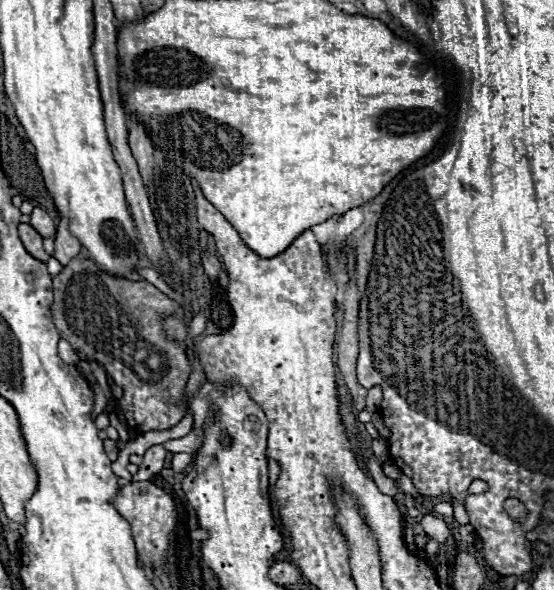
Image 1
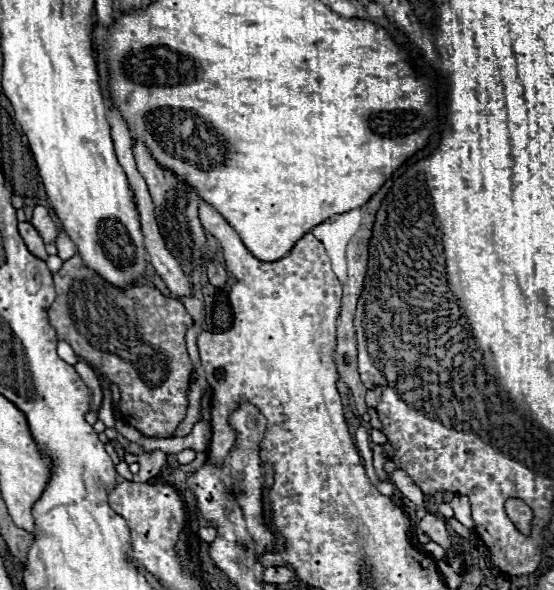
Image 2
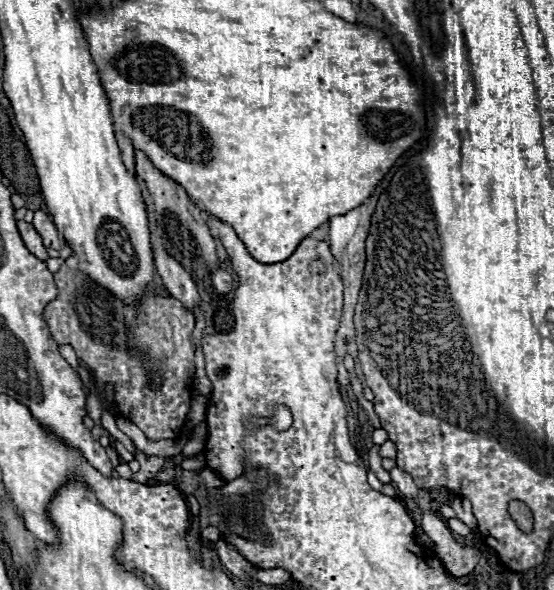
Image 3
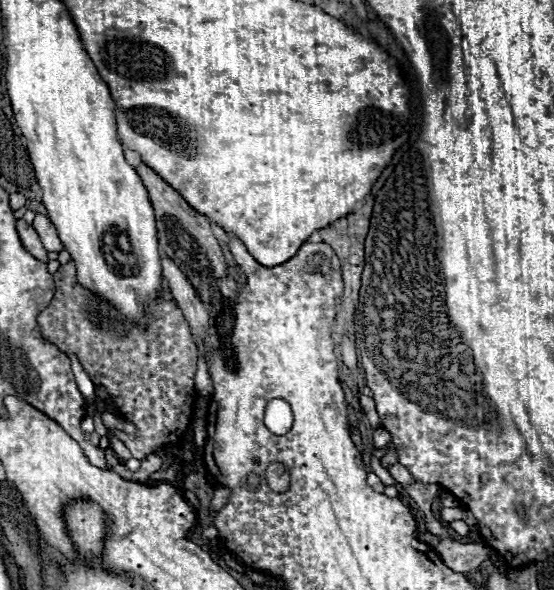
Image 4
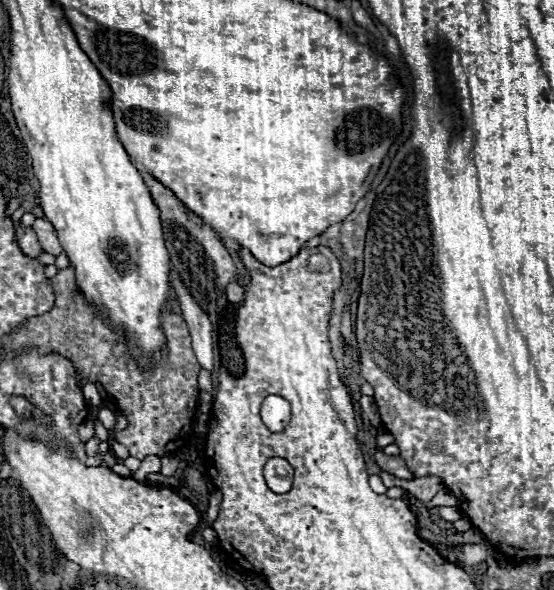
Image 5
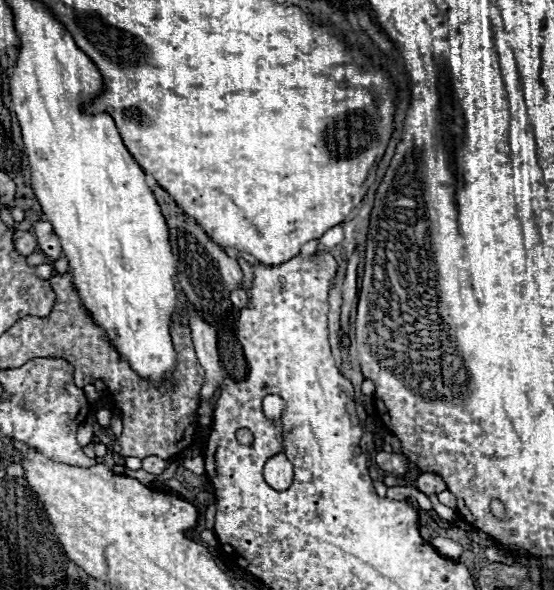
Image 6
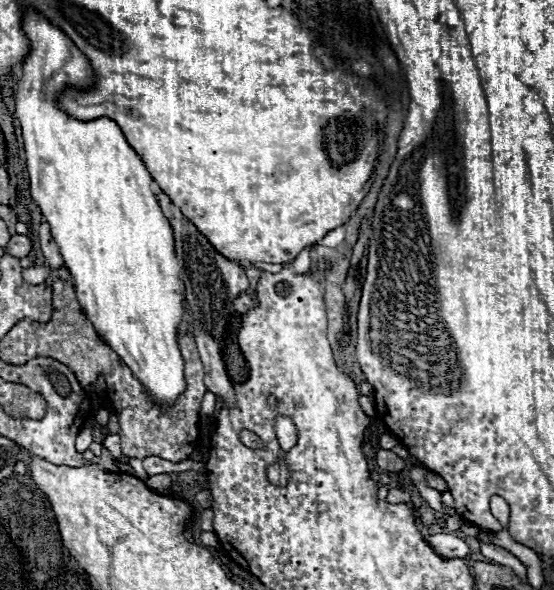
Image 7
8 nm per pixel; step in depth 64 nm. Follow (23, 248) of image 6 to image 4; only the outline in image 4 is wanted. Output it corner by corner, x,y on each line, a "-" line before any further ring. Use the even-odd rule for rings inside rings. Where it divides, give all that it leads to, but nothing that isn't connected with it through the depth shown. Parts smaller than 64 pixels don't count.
18,220
18,222
16,222
16,230
18,230
18,236
20,236
20,240
22,240
22,246
24,246
34,258
38,258
38,260
42,260
42,262
48,262
48,258
46,258
48,252
44,250
44,246
42,246
42,242
40,242
36,230
32,228
32,224
26,224
24,220

